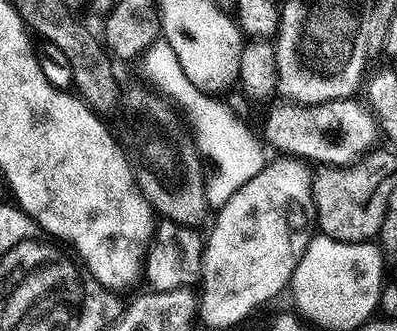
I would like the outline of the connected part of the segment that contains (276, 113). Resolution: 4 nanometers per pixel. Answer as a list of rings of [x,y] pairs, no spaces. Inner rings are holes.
[[[361,100],[329,101],[319,105],[281,103],[266,117],[264,141],[271,150],[322,167],[350,167],[380,141],[374,114]]]

